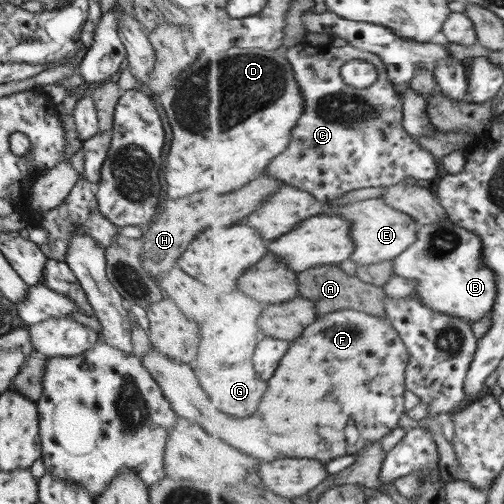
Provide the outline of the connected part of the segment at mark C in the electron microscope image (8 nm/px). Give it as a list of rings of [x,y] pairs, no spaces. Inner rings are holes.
[[[300,42],[293,46],[290,50],[285,52],[286,57],[289,59],[289,62],[294,67],[294,72],[300,82],[301,92],[303,92],[303,96],[305,96],[305,111],[303,111],[303,116],[297,121],[297,126],[293,129],[293,140],[289,143],[288,150],[283,151],[277,159],[273,159],[273,162],[267,168],[267,174],[273,176],[277,179],[283,180],[285,183],[289,183],[290,185],[296,186],[301,190],[310,192],[317,198],[317,200],[323,201],[324,203],[328,203],[331,200],[335,200],[335,198],[341,198],[343,194],[347,194],[347,192],[353,192],[353,190],[361,190],[361,188],[371,188],[371,186],[391,186],[393,184],[399,184],[405,180],[405,178],[413,177],[415,180],[428,180],[432,181],[436,179],[437,174],[439,172],[439,162],[438,158],[435,158],[431,152],[423,149],[415,140],[415,137],[411,136],[405,127],[403,126],[404,122],[404,102],[403,98],[398,94],[398,87],[393,84],[391,80],[389,80],[389,72],[387,70],[387,64],[379,58],[376,54],[372,52],[365,52],[361,49],[357,49],[353,47],[353,45],[349,42],[346,44],[331,44],[331,42],[327,44],[319,44],[313,45],[307,42]],[[351,60],[365,60],[365,62],[371,62],[371,64],[375,64],[377,66],[377,72],[379,72],[379,78],[376,84],[373,84],[371,87],[367,88],[357,88],[347,84],[345,80],[343,80],[343,66],[347,64],[347,62],[351,62]]]

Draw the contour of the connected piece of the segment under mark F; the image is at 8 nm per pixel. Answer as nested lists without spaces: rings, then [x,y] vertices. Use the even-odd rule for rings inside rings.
[[[356,309],[329,313],[320,316],[291,343],[289,356],[285,356],[273,380],[269,380],[269,390],[259,410],[251,418],[243,420],[224,414],[219,404],[209,404],[205,391],[185,363],[170,360],[153,346],[138,358],[147,373],[156,380],[177,417],[197,423],[211,437],[219,434],[227,444],[261,458],[262,462],[302,458],[327,463],[337,457],[363,453],[367,445],[381,441],[398,427],[403,412],[407,412],[406,384],[391,384],[387,390],[387,384],[369,384],[363,374],[369,370],[369,364],[365,362],[381,362],[379,358],[387,358],[391,346],[397,346],[397,354],[393,352],[393,356],[403,354],[405,346],[401,334],[389,316],[379,318]],[[351,420],[359,432],[354,445],[347,444],[346,440],[343,442],[343,430]]]

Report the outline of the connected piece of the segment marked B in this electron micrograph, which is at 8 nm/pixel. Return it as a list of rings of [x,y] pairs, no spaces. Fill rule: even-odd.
[[[439,222],[435,225],[419,226],[418,240],[406,252],[393,261],[395,275],[414,278],[418,284],[414,288],[415,296],[425,307],[453,316],[453,318],[475,324],[483,320],[493,307],[496,307],[497,276],[488,265],[484,264],[484,245],[481,238],[470,230],[457,227],[454,223]]]

